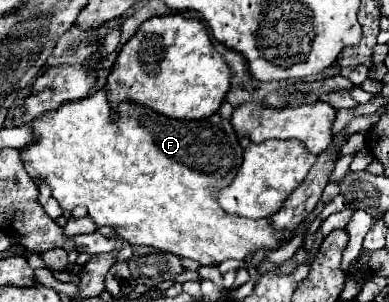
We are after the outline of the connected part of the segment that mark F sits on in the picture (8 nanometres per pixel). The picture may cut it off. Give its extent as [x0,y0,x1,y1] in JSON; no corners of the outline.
[21,89,295,265]

